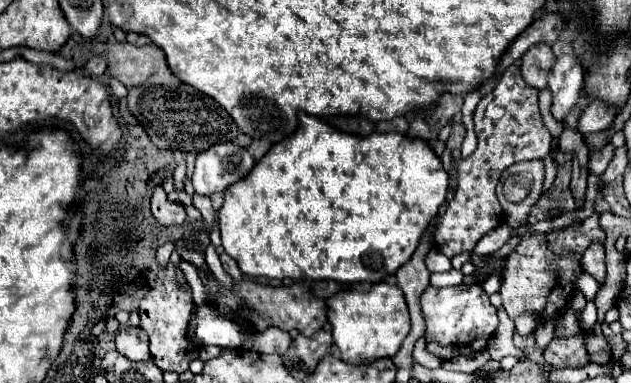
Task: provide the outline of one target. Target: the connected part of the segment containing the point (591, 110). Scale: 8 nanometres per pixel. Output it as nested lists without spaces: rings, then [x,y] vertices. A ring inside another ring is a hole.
[[[595,99],[585,111],[583,115],[579,117],[579,123],[577,123],[577,131],[581,135],[589,135],[589,133],[601,133],[605,131],[611,121],[615,117],[615,109],[611,109],[609,105],[605,105],[603,101]]]

